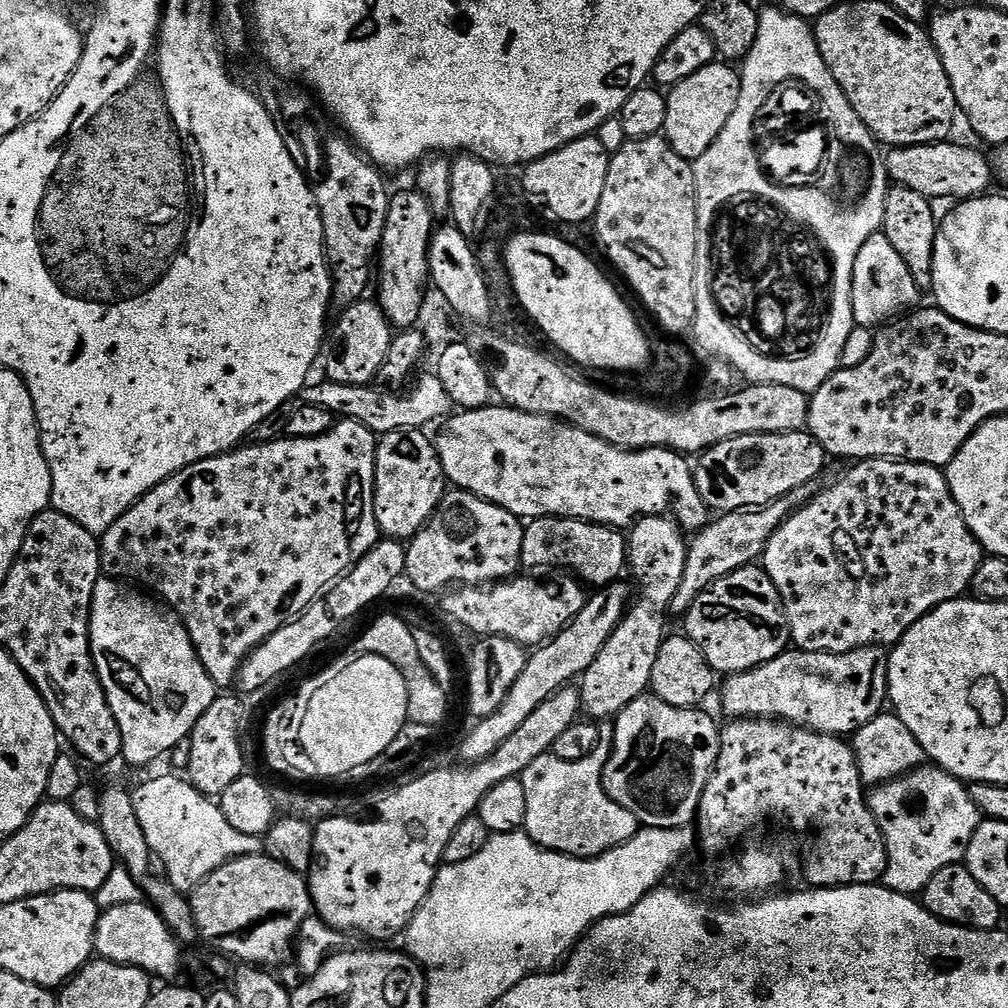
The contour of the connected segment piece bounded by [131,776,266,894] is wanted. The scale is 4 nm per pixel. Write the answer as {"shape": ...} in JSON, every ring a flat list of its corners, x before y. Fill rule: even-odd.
{"shape":[[156,776,131,793,134,809,150,850,178,891,191,893,214,870,243,856,259,856,266,844,254,834,242,834,226,822,219,803,204,796,187,779]]}

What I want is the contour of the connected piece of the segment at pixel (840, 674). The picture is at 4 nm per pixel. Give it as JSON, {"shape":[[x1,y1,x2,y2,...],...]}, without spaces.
{"shape":[[883,647,859,648,850,650,846,654,830,654,829,652,802,652,799,650,789,650,783,652,778,658,766,662,757,668,751,668,749,672,737,672,729,675,724,684,724,693,720,696,720,704,724,707,724,712,732,720,782,720,785,724,796,724,800,728,808,728,811,732,821,732,827,736,839,736,848,738,866,726,874,717,885,711,888,704,888,652]]}

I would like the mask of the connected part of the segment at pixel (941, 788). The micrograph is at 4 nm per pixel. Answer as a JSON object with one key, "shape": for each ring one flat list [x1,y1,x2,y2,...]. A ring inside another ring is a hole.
{"shape":[[921,766,879,785,868,797,887,844,888,864,882,883,904,895,919,895,938,870,961,863,967,857,970,839,984,820,969,787,935,766]]}

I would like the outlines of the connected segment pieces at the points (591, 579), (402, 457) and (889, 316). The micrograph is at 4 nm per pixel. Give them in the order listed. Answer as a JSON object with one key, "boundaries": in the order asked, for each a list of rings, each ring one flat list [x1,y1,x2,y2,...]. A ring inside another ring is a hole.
{"boundaries":[[[538,516,535,517,525,527,524,537,522,538,522,554,520,555,520,563,525,569,528,568,560,568,556,570,567,570,571,575,575,576,577,580,583,582,585,585,591,586,593,589,599,590,605,588,607,584,615,584,621,579,620,576,625,575,626,565,628,563,628,542,625,536,625,533,619,528,610,528,607,524,595,524,589,520,575,520,574,518,566,518,565,516]],[[407,428,405,432,391,432,379,437,376,445,376,489,374,490,374,514,381,533,387,539,407,542,420,533,430,519,446,491,446,477,442,462,436,453,433,437,427,431]],[[877,231,864,242,856,258,853,276,853,314,857,327,877,329,897,319,917,304,920,289,906,262,898,255,883,231]]]}

